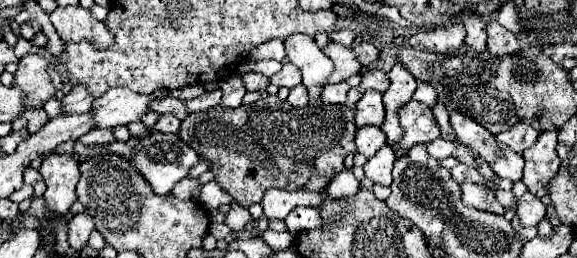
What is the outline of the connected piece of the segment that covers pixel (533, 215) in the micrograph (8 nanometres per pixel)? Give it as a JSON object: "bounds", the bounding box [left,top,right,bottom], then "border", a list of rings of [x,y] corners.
{"bounds":[517,192,545,228],"border":[[[525,192],[519,200],[517,200],[517,218],[521,222],[521,226],[529,228],[529,226],[537,226],[543,218],[545,218],[545,206],[539,198],[535,198],[531,192]]]}

